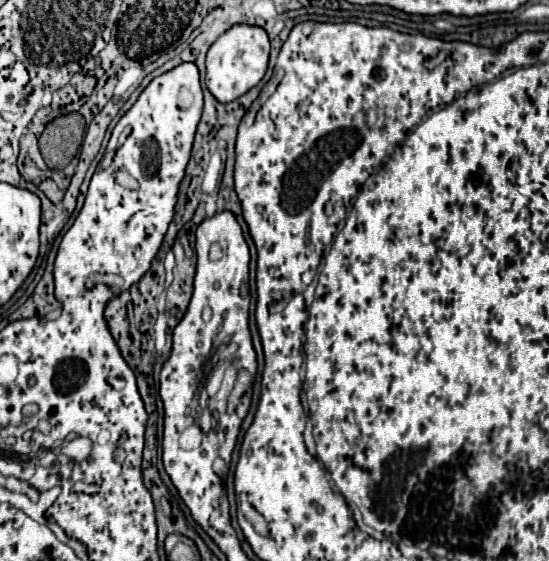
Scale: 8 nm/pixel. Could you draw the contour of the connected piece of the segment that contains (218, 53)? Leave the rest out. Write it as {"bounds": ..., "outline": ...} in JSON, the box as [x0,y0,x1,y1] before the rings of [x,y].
{"bounds":[207,24,269,102],"outline":[[[235,24],[223,32],[207,52],[207,88],[219,102],[231,102],[259,84],[269,64],[269,38],[261,26]]]}

